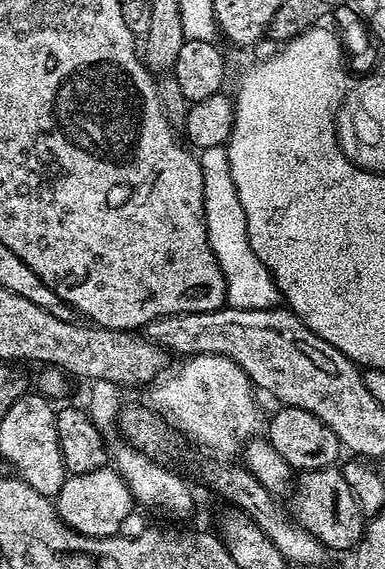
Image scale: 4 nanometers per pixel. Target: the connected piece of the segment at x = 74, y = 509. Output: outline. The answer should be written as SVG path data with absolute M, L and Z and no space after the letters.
M109 466L98 471L83 475L70 475L64 481L60 493L56 496L58 516L69 527L92 537L117 535L123 530L122 522L130 515L130 510L136 507L135 499L128 485Z

